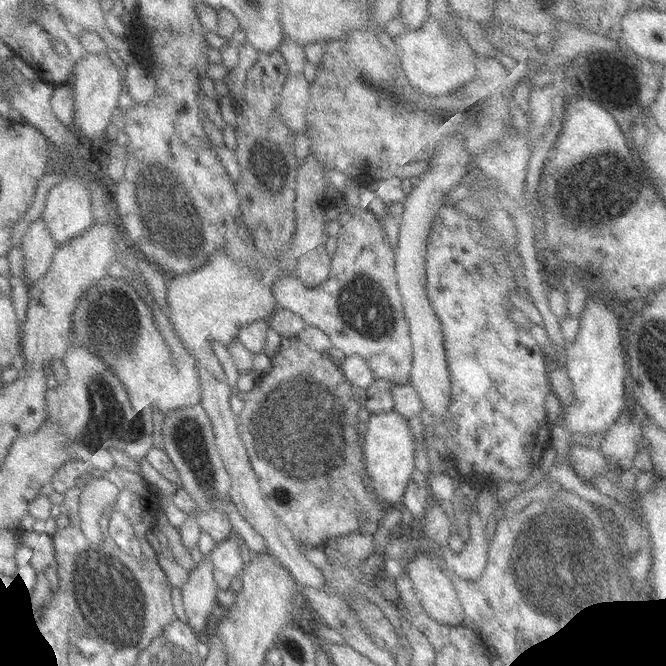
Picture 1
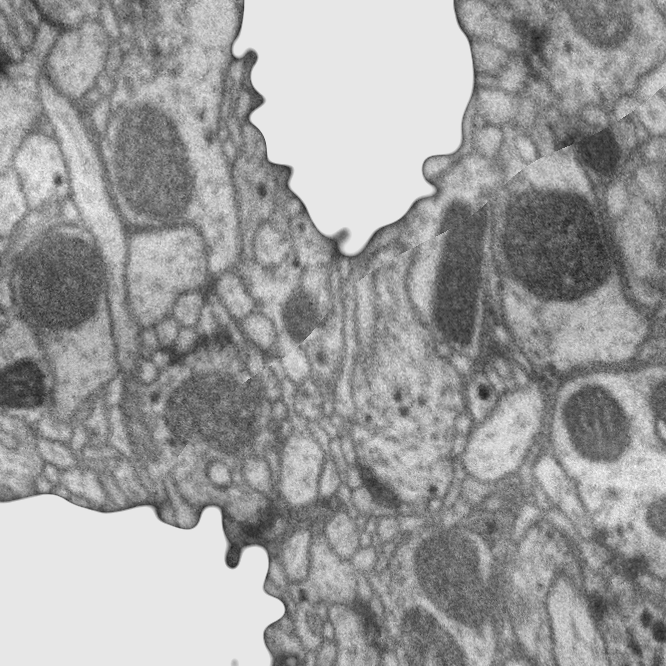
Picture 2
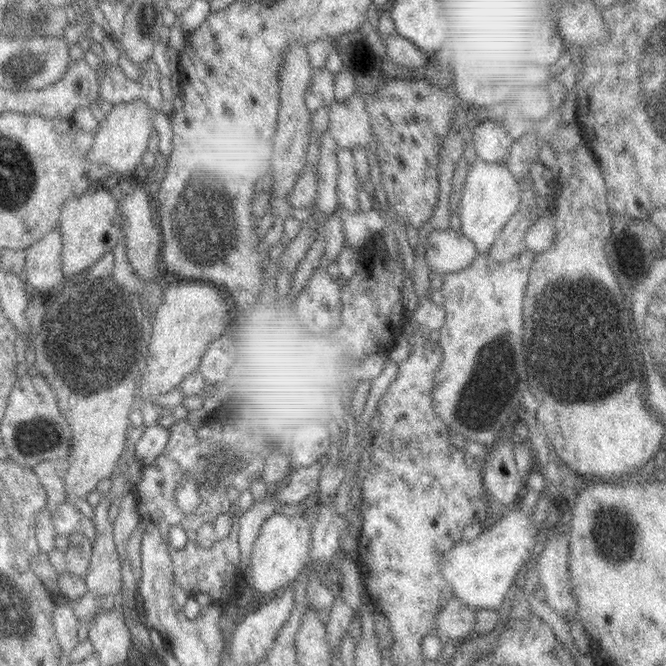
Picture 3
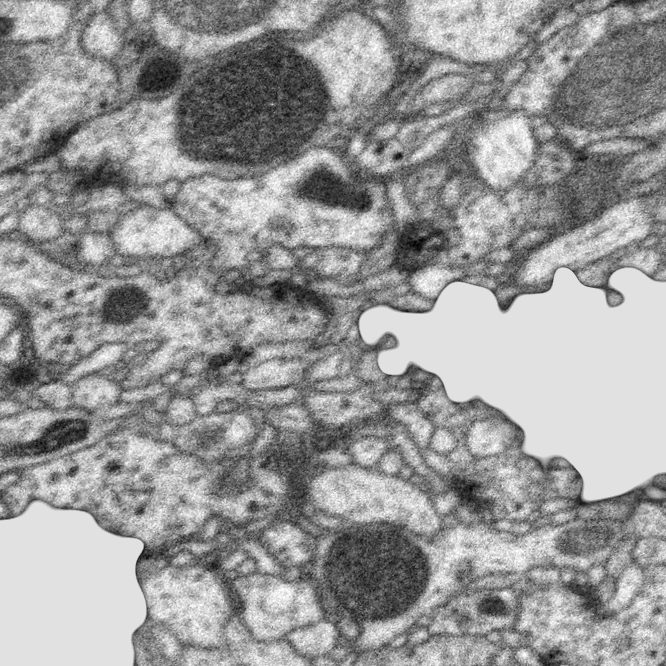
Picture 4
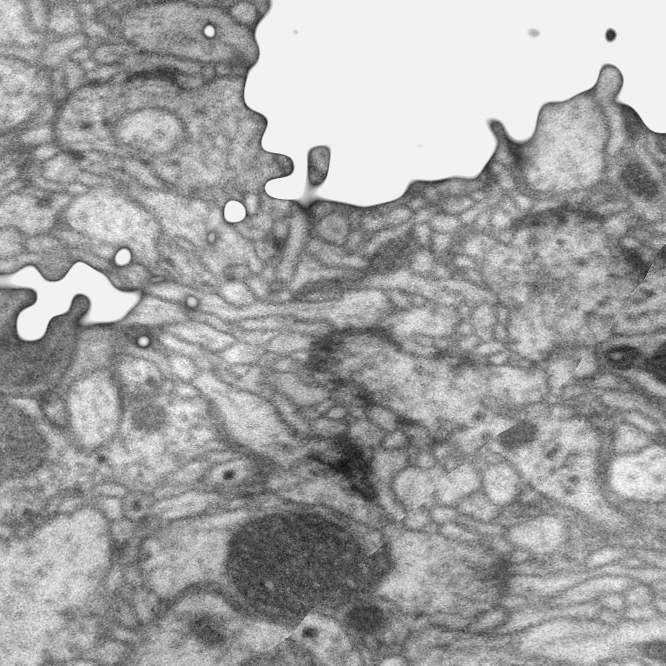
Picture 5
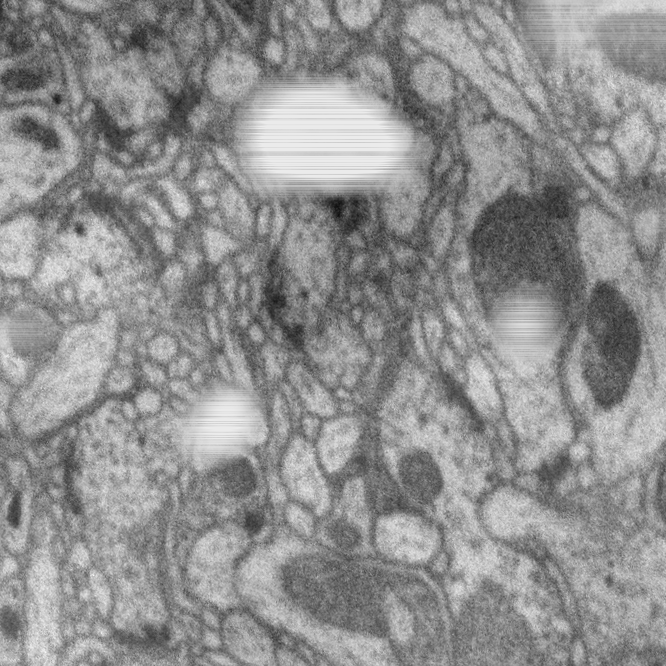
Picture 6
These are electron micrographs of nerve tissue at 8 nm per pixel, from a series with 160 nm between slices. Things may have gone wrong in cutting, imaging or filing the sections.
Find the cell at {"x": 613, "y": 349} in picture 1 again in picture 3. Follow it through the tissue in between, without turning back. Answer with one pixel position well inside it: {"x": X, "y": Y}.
{"x": 482, "y": 572}

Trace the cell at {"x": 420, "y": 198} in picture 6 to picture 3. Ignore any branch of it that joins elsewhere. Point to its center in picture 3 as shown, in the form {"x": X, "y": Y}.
{"x": 490, "y": 197}

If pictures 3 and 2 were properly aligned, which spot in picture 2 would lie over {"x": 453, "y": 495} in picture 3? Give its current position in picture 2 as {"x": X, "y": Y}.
{"x": 432, "y": 406}

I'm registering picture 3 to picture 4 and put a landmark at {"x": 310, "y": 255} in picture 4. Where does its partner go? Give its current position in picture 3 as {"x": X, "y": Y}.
{"x": 426, "y": 358}

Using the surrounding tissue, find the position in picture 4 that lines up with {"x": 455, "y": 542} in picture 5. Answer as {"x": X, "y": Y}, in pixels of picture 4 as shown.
{"x": 127, "y": 191}

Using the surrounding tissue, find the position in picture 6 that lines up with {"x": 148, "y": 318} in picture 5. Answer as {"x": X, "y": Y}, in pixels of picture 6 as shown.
{"x": 318, "y": 495}

